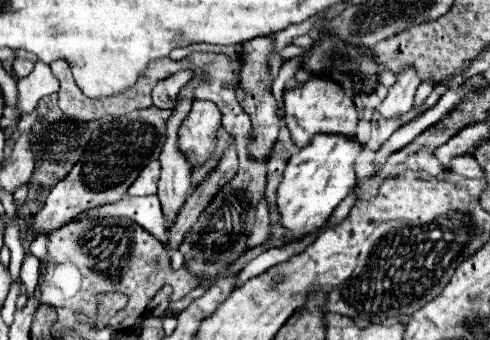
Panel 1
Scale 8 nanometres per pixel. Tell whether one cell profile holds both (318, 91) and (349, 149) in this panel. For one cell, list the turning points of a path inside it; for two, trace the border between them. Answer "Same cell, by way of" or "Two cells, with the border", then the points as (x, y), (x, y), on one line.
Two cells, with the border (301, 149), (305, 146), (308, 146), (311, 143), (311, 140), (313, 140), (313, 138), (317, 134), (334, 134), (341, 135), (344, 137), (355, 138)

